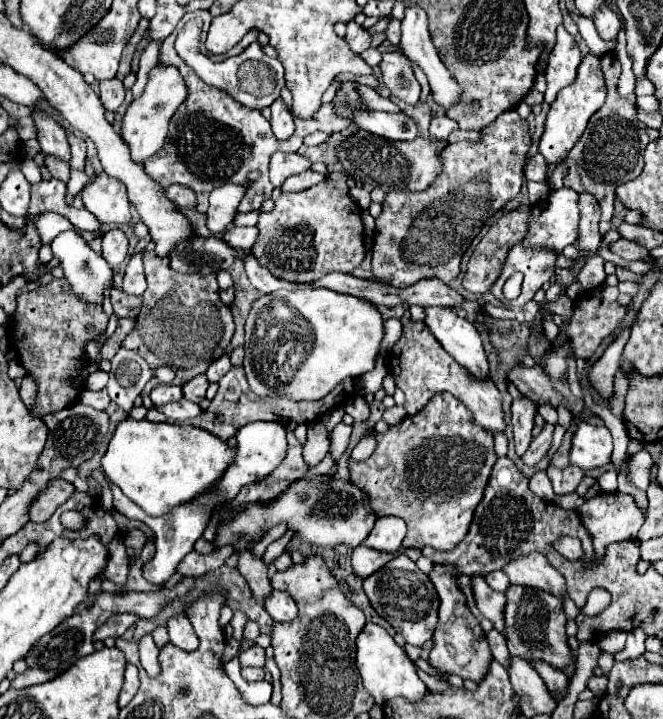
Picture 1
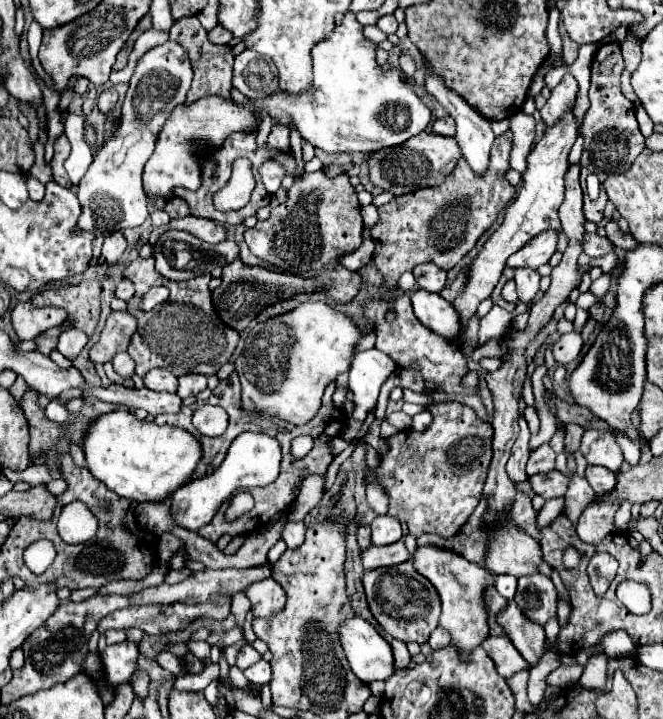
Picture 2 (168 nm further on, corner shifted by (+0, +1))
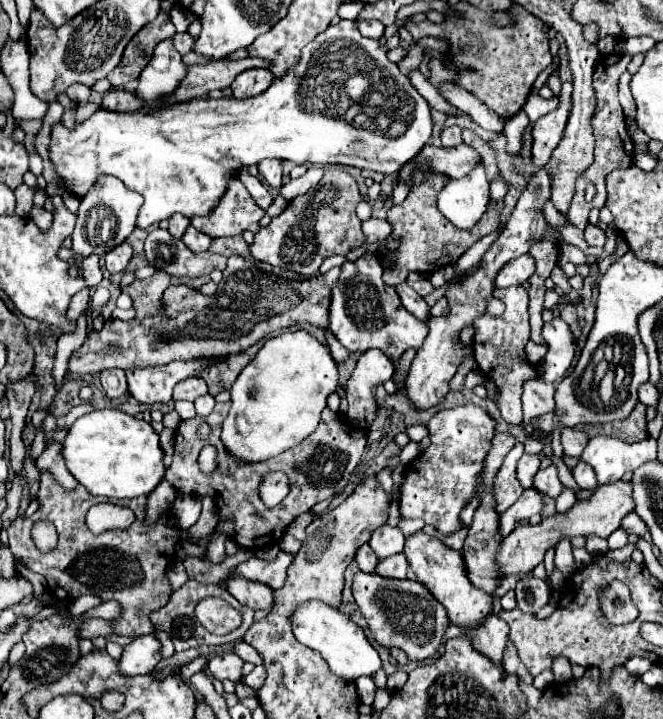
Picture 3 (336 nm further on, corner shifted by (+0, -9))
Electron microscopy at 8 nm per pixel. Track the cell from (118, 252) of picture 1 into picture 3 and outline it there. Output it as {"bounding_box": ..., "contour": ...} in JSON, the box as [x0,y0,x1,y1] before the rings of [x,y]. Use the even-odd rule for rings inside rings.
{"bounding_box":[106,243,134,273],"contour":[[[122,243],[118,247],[114,247],[110,253],[106,253],[106,269],[110,273],[124,273],[128,269],[128,263],[132,259],[134,251],[130,243]]]}

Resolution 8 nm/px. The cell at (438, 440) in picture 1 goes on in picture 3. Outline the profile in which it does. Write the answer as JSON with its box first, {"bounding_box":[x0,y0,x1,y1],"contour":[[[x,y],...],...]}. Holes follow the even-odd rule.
{"bounding_box":[400,405,496,535],"contour":[[[460,405],[438,411],[430,419],[432,445],[426,449],[426,453],[406,465],[400,515],[424,519],[424,523],[436,527],[444,535],[458,531],[458,515],[474,491],[476,475],[482,471],[482,463],[492,447],[492,437],[496,433],[494,427],[496,421],[480,405]]]}

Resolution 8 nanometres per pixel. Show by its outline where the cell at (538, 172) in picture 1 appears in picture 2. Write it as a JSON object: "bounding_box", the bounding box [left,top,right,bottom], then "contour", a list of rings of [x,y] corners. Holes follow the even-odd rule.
{"bounding_box":[510,113,534,173],"contour":[[[516,113],[514,117],[510,117],[510,129],[514,133],[514,141],[512,141],[512,153],[510,153],[510,167],[516,169],[518,173],[526,171],[526,157],[532,149],[532,141],[534,141],[534,117],[524,115],[524,113]]]}

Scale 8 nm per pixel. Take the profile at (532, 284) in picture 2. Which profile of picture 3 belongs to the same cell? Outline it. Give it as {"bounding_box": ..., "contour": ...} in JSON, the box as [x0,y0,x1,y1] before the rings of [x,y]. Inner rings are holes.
{"bounding_box":[474,285,538,425],"contour":[[[522,285],[506,287],[506,289],[494,289],[494,297],[500,299],[506,309],[500,317],[492,317],[488,313],[474,319],[474,359],[480,367],[480,371],[496,385],[498,399],[496,405],[502,413],[502,417],[508,423],[520,425],[522,423],[522,385],[528,379],[538,377],[538,369],[534,363],[528,361],[524,353],[524,345],[530,339],[530,324],[528,320],[528,291]]]}

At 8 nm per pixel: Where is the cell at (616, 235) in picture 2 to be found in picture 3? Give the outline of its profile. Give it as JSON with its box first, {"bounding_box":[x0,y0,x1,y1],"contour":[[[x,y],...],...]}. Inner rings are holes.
{"bounding_box":[584,223,604,247],"contour":[[[590,223],[584,229],[584,239],[592,247],[602,247],[604,245],[604,233],[596,225],[590,225]]]}

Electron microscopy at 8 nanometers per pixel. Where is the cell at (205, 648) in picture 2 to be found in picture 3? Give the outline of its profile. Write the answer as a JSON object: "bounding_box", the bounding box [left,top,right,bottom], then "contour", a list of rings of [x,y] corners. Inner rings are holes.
{"bounding_box":[208,651,244,683],"contour":[[[232,651],[218,653],[208,661],[208,669],[214,675],[214,679],[218,679],[218,681],[230,679],[234,683],[242,679],[242,665],[244,665],[244,661],[238,655],[234,655]]]}

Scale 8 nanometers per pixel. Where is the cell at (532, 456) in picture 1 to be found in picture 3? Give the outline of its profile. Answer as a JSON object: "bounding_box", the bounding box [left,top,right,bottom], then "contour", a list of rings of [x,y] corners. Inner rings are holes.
{"bounding_box":[534,465,564,499],"contour":[[[550,465],[548,469],[536,473],[536,477],[534,477],[534,487],[536,487],[540,493],[546,493],[546,495],[550,495],[550,497],[554,497],[554,499],[556,499],[556,497],[562,493],[562,489],[564,489],[564,485],[562,485],[560,479],[558,479],[558,471],[556,471],[554,465]]]}

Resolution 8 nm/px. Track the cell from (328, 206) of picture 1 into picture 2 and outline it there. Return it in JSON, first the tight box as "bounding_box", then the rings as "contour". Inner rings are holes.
{"bounding_box":[244,171,362,277],"contour":[[[316,171],[304,173],[302,181],[290,187],[288,199],[274,207],[266,221],[258,221],[252,229],[246,229],[244,241],[256,257],[286,273],[306,277],[320,273],[332,263],[338,263],[342,255],[356,251],[362,243],[362,229],[360,203],[348,175],[342,173],[330,179],[322,171]]]}

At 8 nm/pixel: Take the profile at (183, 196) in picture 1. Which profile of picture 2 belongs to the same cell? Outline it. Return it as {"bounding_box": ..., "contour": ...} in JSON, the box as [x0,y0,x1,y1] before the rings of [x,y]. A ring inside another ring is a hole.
{"bounding_box":[164,197,190,219],"contour":[[[170,197],[170,201],[166,201],[164,211],[170,215],[170,219],[180,219],[180,217],[188,217],[190,215],[190,207],[180,197]]]}

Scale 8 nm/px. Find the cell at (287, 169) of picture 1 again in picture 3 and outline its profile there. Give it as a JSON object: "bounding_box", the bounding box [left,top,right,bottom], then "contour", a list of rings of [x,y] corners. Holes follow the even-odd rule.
{"bounding_box":[238,171,272,209],"contour":[[[240,171],[240,173],[238,173],[238,179],[240,179],[242,185],[248,189],[250,197],[258,203],[258,207],[262,207],[262,209],[268,209],[268,207],[270,207],[272,197],[270,197],[270,193],[268,193],[268,187],[266,187],[264,183],[260,183],[258,177],[252,177],[250,173]]]}

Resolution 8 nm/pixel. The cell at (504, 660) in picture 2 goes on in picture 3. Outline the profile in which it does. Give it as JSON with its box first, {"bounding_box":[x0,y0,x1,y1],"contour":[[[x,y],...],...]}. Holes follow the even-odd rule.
{"bounding_box":[470,613,508,663],"contour":[[[490,613],[490,619],[486,619],[486,623],[482,623],[482,627],[474,631],[474,635],[470,635],[474,649],[482,651],[488,659],[496,663],[502,661],[506,639],[508,639],[508,625],[494,613]]]}

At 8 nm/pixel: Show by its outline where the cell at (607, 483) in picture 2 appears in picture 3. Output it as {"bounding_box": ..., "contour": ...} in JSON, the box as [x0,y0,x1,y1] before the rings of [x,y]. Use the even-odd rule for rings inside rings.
{"bounding_box":[572,459,598,491],"contour":[[[582,459],[574,465],[574,469],[572,469],[572,477],[574,477],[574,481],[578,483],[580,489],[590,489],[590,491],[592,491],[592,489],[598,487],[594,471],[592,471],[590,465],[586,465]]]}

